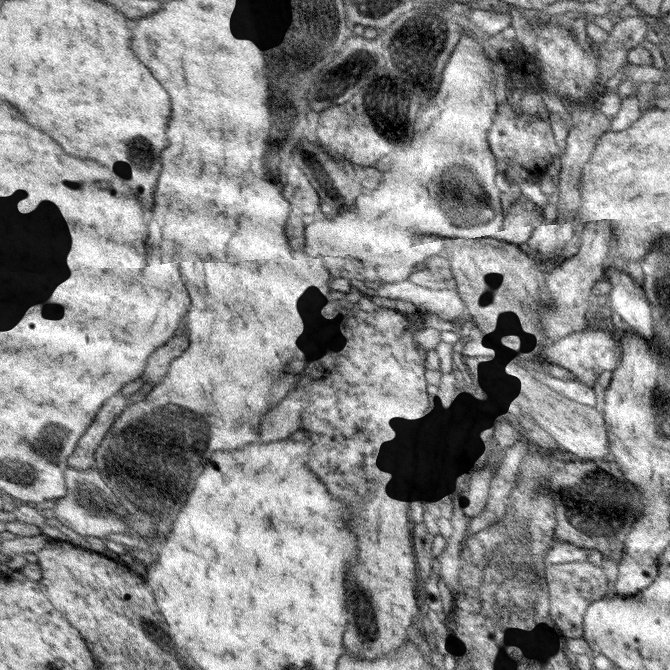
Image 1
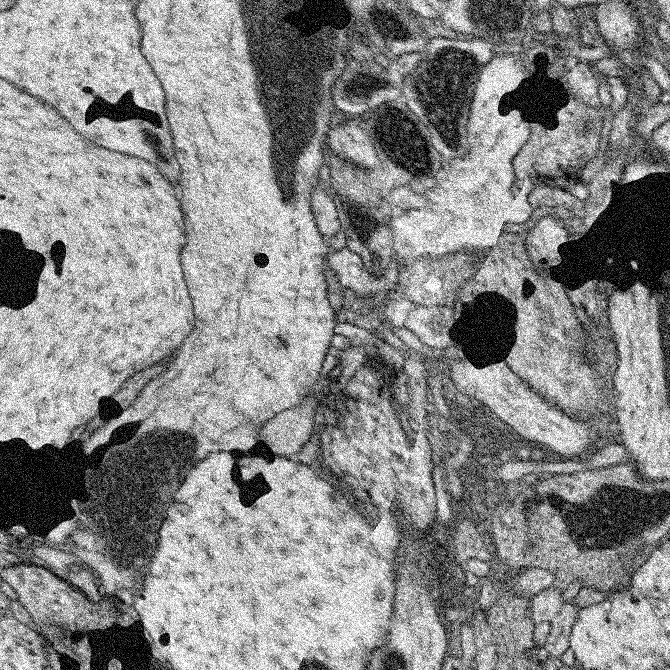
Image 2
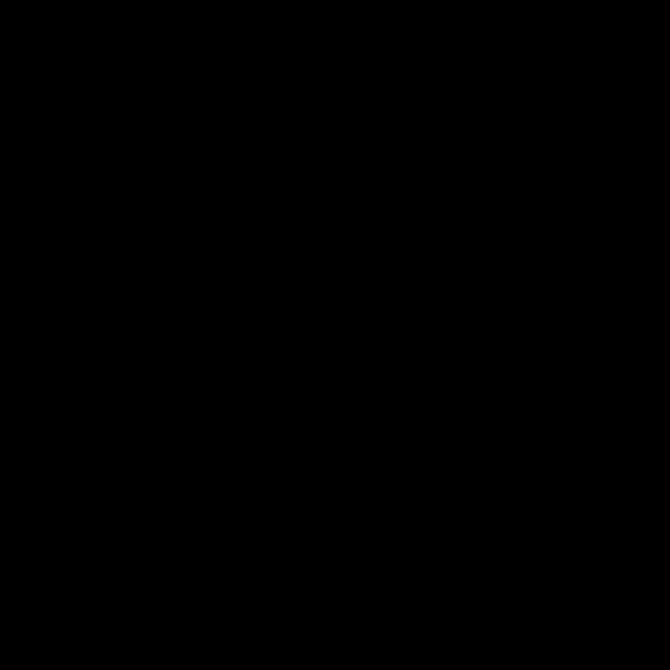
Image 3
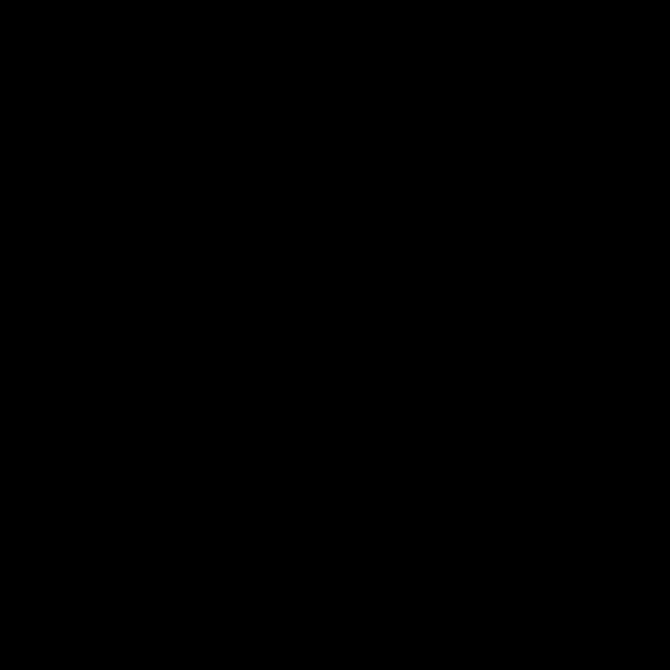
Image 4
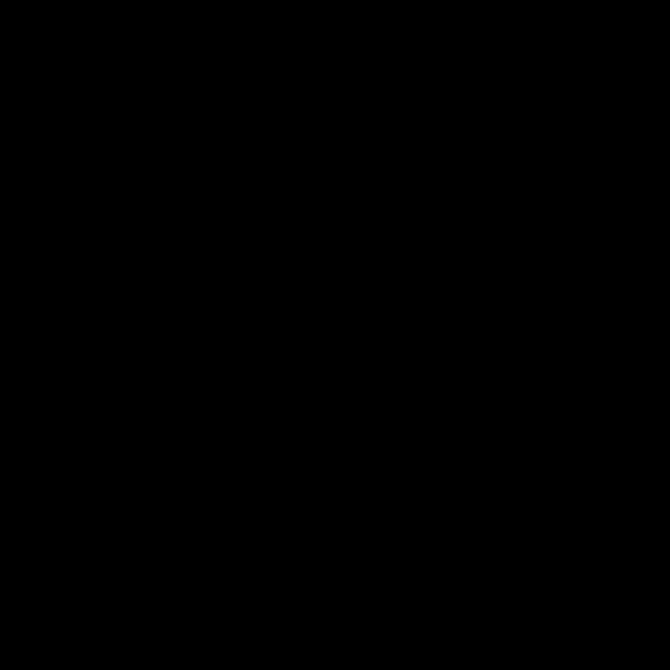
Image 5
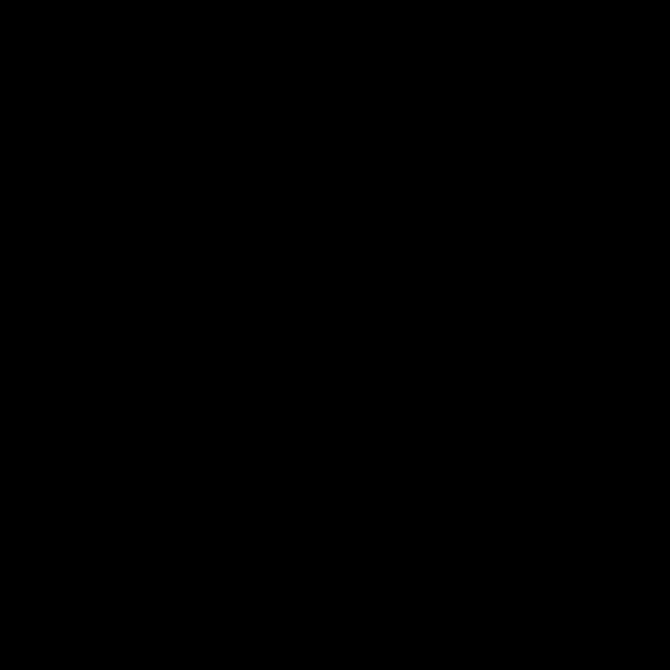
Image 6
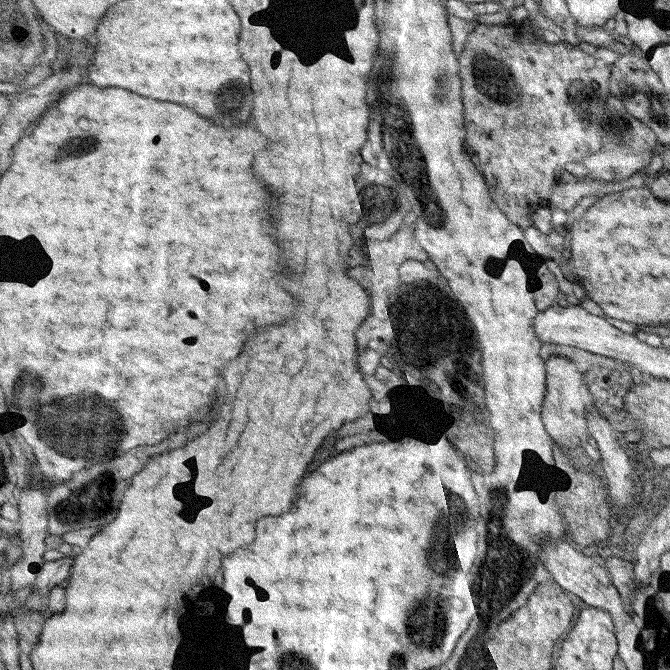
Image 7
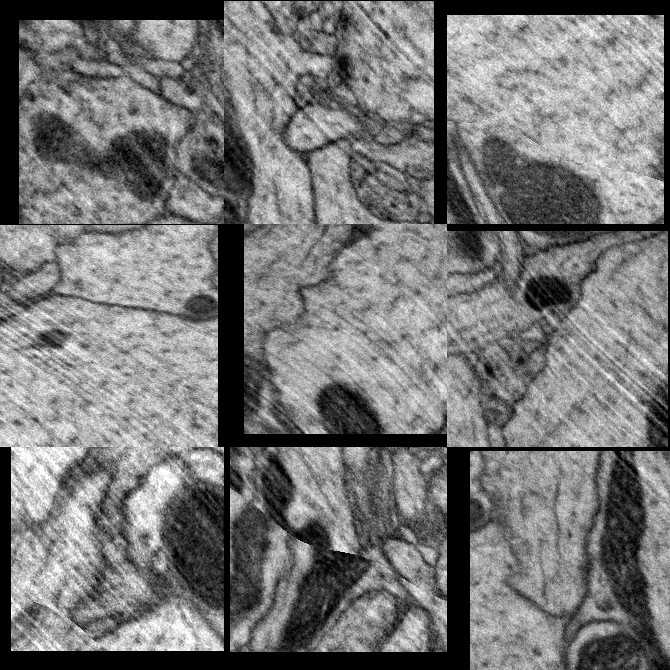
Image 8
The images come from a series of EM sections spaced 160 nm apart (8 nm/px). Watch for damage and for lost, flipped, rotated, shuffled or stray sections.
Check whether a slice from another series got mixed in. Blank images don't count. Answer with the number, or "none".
none

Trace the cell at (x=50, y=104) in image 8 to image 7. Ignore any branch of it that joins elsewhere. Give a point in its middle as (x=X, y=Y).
(x=516, y=86)

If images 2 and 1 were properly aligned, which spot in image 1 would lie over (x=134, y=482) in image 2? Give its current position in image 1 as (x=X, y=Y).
(x=167, y=465)

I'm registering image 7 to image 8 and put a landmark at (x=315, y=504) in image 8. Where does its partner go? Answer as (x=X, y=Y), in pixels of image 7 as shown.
(x=543, y=524)

